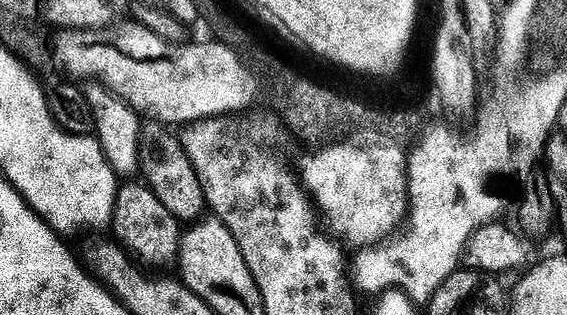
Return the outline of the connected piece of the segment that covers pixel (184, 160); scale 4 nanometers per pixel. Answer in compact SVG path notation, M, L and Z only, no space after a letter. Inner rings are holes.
M157 119L146 120L141 126L139 173L140 176L145 176L142 177L144 184L157 196L159 203L163 203L178 222L192 222L198 216L196 213L201 208L206 208L205 192L199 183L199 175L183 147L180 136L170 126Z

